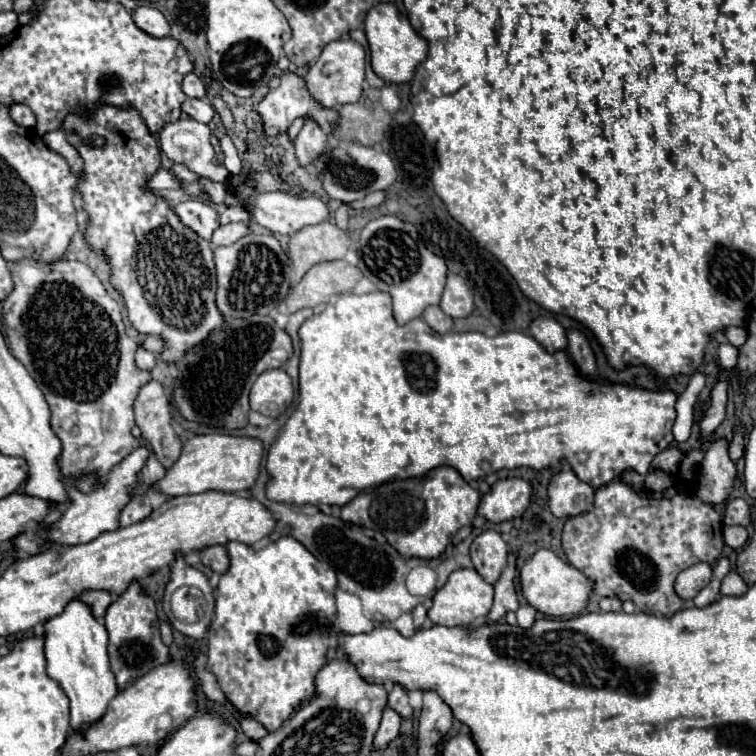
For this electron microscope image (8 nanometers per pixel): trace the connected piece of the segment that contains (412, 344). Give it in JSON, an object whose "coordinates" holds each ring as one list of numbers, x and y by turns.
{"coordinates":[[370,292,370,294,340,294,334,302,330,302,324,312,308,318,300,326,300,344,302,344,302,354,300,354,300,404,292,412,292,416,286,420,284,428,280,430,278,438,268,450,266,458,266,470,270,476,270,482,266,484,266,496,268,500,274,502,284,502,284,504,294,504,294,506,338,506,342,508,348,504,356,494,368,492,384,482,390,480,406,480,406,478,416,478,424,476,428,470,438,468,438,466,452,466,456,468,464,480,472,482,478,478,484,478,492,472,498,472,500,468,562,468,562,460,568,460,570,466,574,468,576,476,584,480,586,484,592,484,594,488,600,488,608,482,612,482,616,476,620,476,624,470,632,468,640,474,646,474,650,468,652,458,668,448,674,440,672,436,672,424,676,418,676,394,670,390,664,392,650,392,650,390,640,390,640,388,630,388,624,384,598,384,592,380,582,378,574,364,570,362,566,352,556,352,548,354,530,334,526,332,502,332,498,336,484,336,482,332,450,332,444,336,432,334,430,326,422,320,410,320,404,326,398,326,394,316,392,316,392,300,386,292]]}

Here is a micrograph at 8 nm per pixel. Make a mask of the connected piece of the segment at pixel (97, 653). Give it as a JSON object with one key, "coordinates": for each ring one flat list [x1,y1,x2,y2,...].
{"coordinates":[[72,600,60,616,46,622,46,672,50,678,58,680,70,698,70,728,72,732,88,730,92,724,102,720,108,712,108,704,118,694,114,672,108,662,108,632,92,616,90,608]]}

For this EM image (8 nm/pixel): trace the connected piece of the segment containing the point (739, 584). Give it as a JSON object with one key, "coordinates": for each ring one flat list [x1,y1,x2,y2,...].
{"coordinates":[[730,570,724,580,722,580,722,588,720,594,722,596,742,596,748,590,748,586,744,584,744,580,738,576,736,570]]}

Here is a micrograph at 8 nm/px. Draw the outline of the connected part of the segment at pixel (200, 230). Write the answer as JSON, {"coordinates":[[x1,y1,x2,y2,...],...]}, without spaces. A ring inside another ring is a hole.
{"coordinates":[[188,200,176,204,174,212,184,226,192,228,192,232,196,232,204,240,210,240,212,232,218,228,218,212,202,200]]}

